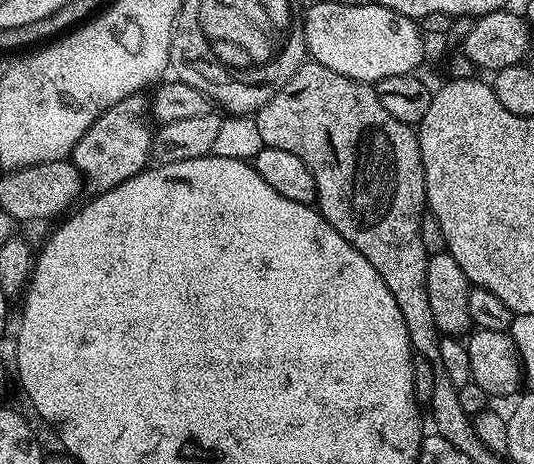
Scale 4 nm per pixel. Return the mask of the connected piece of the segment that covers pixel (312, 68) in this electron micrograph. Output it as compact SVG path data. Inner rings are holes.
M312 59L297 68L295 75L291 75L272 99L257 110L255 118L264 147L279 147L279 151L295 155L307 166L307 171L311 171L317 188L316 208L325 221L331 223L331 227L339 231L339 235L343 235L375 271L379 271L379 279L387 283L387 291L391 291L395 303L399 303L399 315L403 315L403 323L407 323L409 342L415 347L425 344L436 347L443 335L435 327L431 302L427 300L430 254L426 253L421 238L421 218L425 216L427 206L416 132L387 115L372 84L347 79L347 75L339 75L339 71L331 71Z

